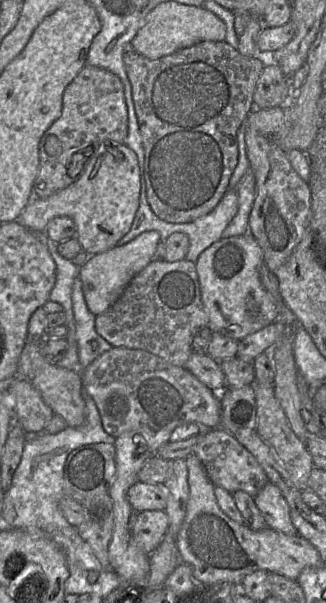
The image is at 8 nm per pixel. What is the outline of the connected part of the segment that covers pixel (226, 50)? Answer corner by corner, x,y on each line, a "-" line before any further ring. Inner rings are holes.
201,41
170,55
151,60
139,54
132,43
125,45
123,62
132,87
135,112
145,152
147,201
154,214
168,223
189,223
210,213
228,191
228,184
238,163
237,132
254,109
253,96
264,64
259,57
242,55
226,41

